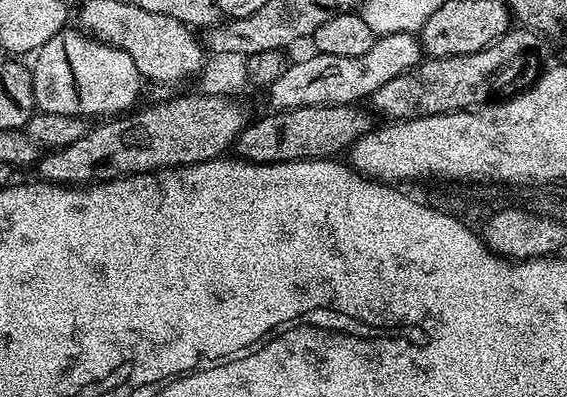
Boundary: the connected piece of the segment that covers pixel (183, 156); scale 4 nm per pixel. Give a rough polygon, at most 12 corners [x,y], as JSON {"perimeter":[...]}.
{"perimeter":[[195,91],[102,120],[36,176],[80,187],[214,161],[246,127]]}

